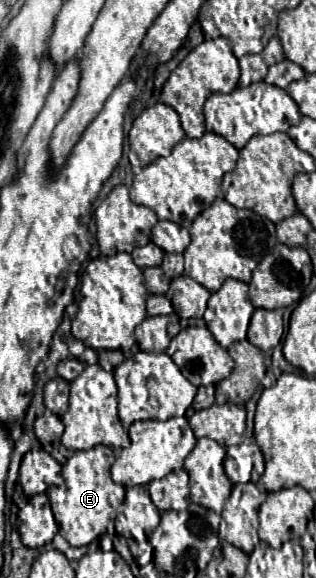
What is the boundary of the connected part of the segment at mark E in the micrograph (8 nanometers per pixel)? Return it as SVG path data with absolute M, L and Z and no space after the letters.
M95 445L87 451L75 451L67 463L62 466L64 483L52 486L47 490L47 496L59 525L59 534L63 535L73 547L89 545L93 539L101 537L107 529L111 513L123 503L125 490L132 487L117 485L111 479L109 467L113 465L115 455L111 447Z

